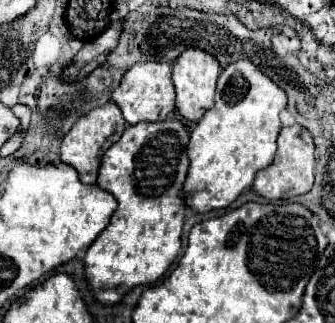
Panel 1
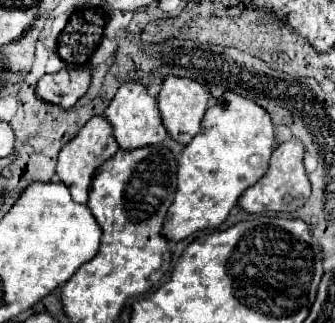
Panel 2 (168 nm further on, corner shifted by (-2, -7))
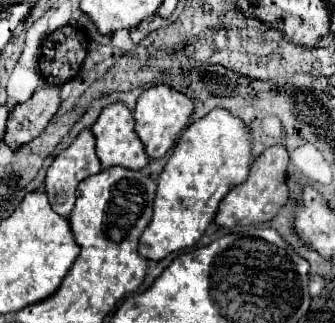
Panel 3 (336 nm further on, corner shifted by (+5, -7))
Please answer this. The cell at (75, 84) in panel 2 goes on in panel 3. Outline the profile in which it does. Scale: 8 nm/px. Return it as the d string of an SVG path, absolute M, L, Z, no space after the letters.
M42 83L36 87L34 95L26 103L16 105L10 111L2 141L12 151L30 143L34 137L38 137L44 131L44 127L48 125L48 121L54 117L54 113L60 107L58 93L60 93L60 87Z

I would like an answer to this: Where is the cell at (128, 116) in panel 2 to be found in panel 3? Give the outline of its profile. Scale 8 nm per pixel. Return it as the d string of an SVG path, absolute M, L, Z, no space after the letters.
M112 103L112 105L104 107L98 121L92 125L92 133L96 139L96 155L100 159L102 171L108 167L116 167L116 165L140 171L142 167L148 165L148 157L144 153L144 147L134 133L134 115L126 105Z

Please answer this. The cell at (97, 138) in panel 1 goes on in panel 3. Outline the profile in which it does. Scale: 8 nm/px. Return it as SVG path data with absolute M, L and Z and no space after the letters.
M84 129L84 131L76 137L76 141L74 141L68 149L64 149L64 151L52 161L52 165L50 165L48 171L46 171L46 181L44 181L44 185L46 185L46 195L48 195L48 201L50 201L52 209L54 209L58 215L68 217L70 211L74 209L74 203L76 203L76 187L78 187L78 183L80 183L82 179L90 177L90 175L96 175L98 171L100 171L100 163L98 163L96 155L94 155L94 135L92 135L90 129Z

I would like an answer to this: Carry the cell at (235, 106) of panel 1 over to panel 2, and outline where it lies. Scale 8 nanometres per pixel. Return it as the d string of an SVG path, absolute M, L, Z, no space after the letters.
M227 89L203 119L205 131L185 145L177 169L177 195L167 211L163 235L167 239L185 239L199 229L219 227L243 191L257 183L269 167L273 153L273 121L271 115L251 99Z

